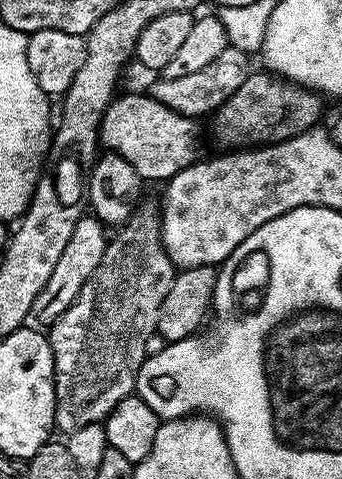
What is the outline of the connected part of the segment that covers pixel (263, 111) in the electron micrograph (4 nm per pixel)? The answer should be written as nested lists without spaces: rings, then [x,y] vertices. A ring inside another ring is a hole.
[[[251,71],[248,79],[244,79],[244,84],[239,90],[214,110],[212,120],[214,120],[214,137],[222,147],[257,147],[263,143],[273,143],[292,139],[304,131],[315,128],[322,117],[323,98],[315,93],[313,89],[305,89],[302,85],[296,85],[292,81],[286,80],[285,77],[278,76],[277,73],[269,71]]]

